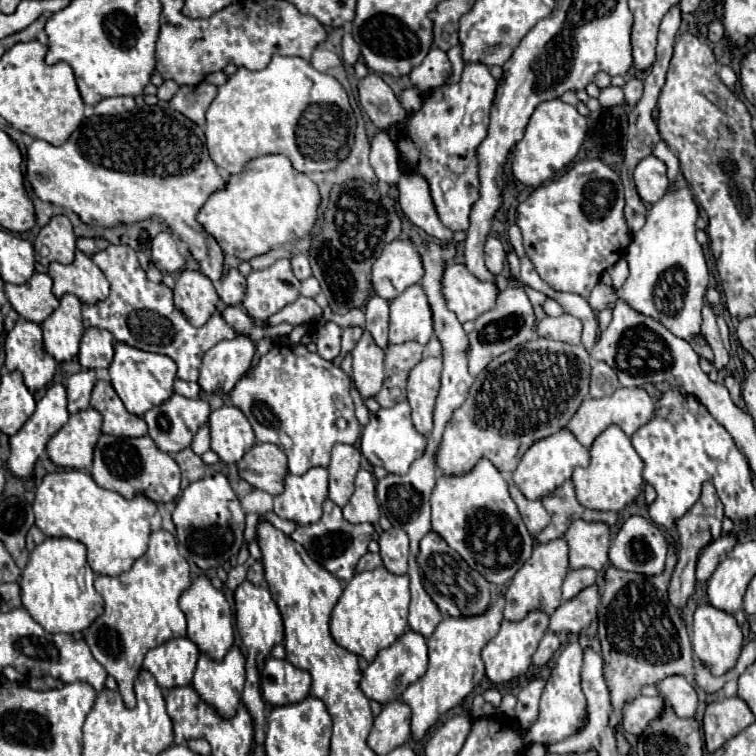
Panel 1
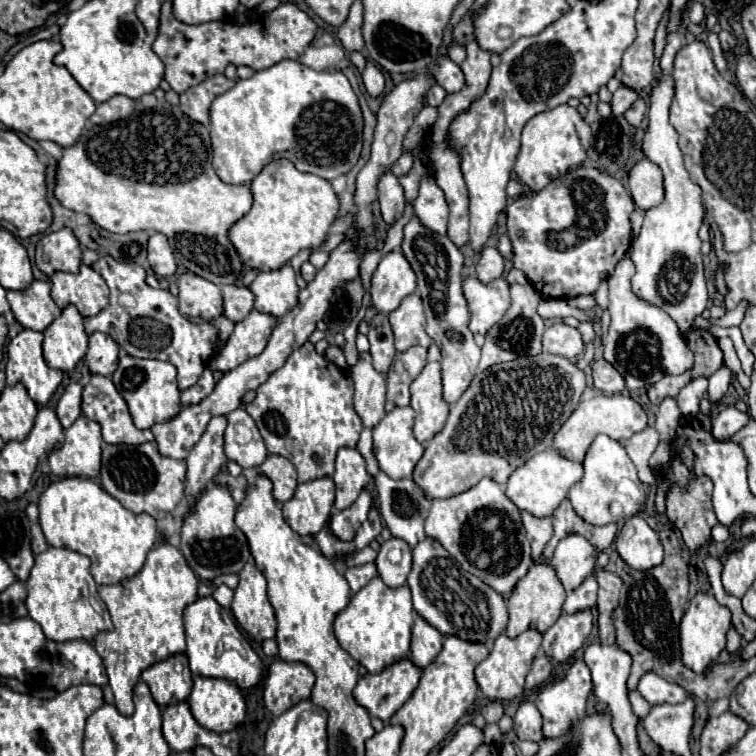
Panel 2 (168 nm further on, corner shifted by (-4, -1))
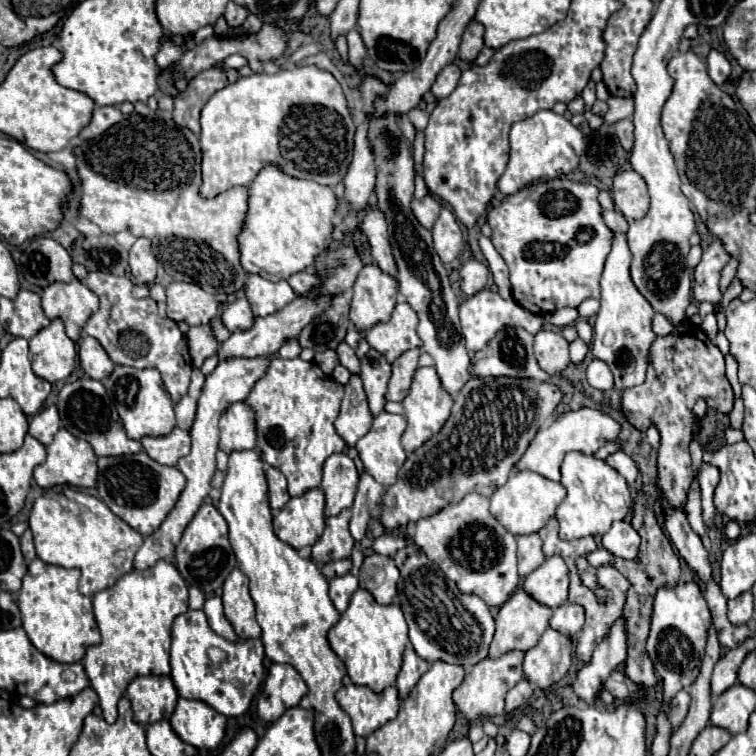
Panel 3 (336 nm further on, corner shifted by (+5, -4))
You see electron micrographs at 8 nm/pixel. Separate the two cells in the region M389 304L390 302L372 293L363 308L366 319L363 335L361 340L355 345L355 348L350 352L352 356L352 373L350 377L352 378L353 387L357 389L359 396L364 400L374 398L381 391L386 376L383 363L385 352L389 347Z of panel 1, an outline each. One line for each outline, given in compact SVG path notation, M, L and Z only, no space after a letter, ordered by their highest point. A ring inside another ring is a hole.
M372 293L363 308L366 319L364 330L368 331L373 341L375 341L375 344L381 347L384 352L386 352L389 347L389 304L390 302L387 302L379 295Z
M364 330L361 340L350 354L353 387L362 399L374 398L381 391L386 376L383 364L386 353L375 344L368 331Z

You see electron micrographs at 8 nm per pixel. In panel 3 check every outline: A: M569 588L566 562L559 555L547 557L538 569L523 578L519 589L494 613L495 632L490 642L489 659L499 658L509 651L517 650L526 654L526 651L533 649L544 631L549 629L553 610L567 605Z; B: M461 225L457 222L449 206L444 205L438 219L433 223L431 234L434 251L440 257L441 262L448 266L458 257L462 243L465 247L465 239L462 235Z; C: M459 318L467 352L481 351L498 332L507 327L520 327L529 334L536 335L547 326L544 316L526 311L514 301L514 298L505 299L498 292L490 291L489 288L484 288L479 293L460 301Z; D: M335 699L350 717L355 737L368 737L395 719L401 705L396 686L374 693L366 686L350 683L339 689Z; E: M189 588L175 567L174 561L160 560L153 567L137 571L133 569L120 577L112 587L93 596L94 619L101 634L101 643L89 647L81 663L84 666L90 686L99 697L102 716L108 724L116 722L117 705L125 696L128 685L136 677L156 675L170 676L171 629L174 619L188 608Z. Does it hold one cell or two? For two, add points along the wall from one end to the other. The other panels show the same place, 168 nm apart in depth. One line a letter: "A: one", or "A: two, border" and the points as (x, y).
A: two, border (519, 587), (541, 605), (548, 606), (552, 610)
B: one
C: one
D: one
E: one

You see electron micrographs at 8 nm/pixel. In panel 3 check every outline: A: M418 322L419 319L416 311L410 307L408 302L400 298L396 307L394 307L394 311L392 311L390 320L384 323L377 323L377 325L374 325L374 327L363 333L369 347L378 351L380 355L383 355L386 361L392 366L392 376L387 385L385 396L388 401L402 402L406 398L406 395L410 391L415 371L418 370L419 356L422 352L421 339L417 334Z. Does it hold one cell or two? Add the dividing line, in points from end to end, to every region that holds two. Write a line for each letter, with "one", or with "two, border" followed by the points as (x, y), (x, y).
A: two, border (420, 348), (415, 347), (405, 350), (390, 363)

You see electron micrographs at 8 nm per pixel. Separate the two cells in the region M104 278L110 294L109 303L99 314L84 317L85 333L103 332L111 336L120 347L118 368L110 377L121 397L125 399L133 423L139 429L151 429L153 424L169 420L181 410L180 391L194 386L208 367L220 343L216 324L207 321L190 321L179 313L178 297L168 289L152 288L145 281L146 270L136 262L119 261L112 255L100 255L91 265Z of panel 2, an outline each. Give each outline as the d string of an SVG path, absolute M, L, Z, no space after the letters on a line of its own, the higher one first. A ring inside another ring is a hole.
M104 254L91 268L104 278L110 294L106 308L93 317L84 317L85 333L103 332L111 336L120 349L134 358L170 362L177 370L180 391L194 386L221 344L216 324L190 321L181 315L178 297L168 289L149 286L145 281L146 270L136 262L119 261Z
M120 349L118 368L110 377L121 397L125 399L133 423L139 429L151 429L153 424L169 420L181 410L177 370L170 362L134 358Z

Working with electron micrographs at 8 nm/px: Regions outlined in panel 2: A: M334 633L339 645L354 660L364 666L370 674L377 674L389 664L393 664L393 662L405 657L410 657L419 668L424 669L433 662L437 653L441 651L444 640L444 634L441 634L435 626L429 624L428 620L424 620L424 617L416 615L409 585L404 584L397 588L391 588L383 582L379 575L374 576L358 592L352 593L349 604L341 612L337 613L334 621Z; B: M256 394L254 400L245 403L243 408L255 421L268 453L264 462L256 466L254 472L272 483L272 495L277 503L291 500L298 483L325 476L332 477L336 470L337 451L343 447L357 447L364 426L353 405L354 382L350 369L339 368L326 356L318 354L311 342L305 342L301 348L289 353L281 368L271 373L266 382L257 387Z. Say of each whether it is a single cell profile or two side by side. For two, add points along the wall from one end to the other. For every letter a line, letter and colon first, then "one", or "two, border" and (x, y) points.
A: two, border (416, 615), (413, 618), (409, 640), (410, 656)
B: two, border (268, 453), (282, 455), (294, 468), (298, 482)

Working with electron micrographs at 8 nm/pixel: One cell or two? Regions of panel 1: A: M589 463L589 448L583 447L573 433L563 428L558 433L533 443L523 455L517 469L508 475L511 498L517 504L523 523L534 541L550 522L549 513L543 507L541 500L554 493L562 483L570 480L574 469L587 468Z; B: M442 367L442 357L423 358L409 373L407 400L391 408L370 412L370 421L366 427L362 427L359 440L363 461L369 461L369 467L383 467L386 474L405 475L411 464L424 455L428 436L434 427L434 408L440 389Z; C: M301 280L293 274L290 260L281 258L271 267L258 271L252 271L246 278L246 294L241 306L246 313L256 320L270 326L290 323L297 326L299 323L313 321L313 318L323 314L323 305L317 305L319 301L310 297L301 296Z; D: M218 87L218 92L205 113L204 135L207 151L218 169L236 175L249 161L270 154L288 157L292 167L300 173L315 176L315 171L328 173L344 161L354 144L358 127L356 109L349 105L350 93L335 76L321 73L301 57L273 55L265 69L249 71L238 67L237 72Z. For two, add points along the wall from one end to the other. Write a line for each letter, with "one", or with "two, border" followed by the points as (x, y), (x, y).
A: two, border (509, 482), (530, 500), (540, 500)
B: two, border (407, 399), (411, 409), (412, 425), (427, 438)
C: two, border (300, 296), (273, 314), (267, 320), (267, 323)
D: one

